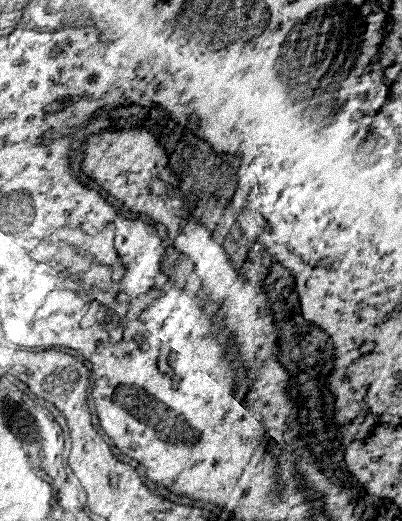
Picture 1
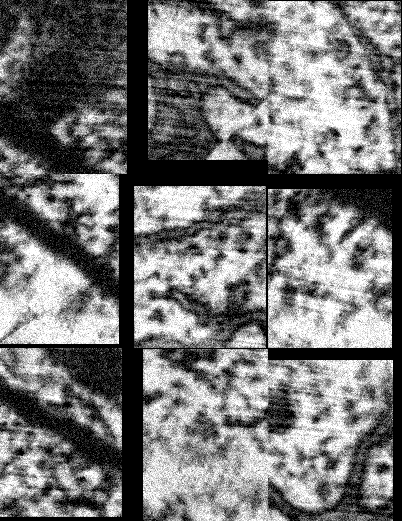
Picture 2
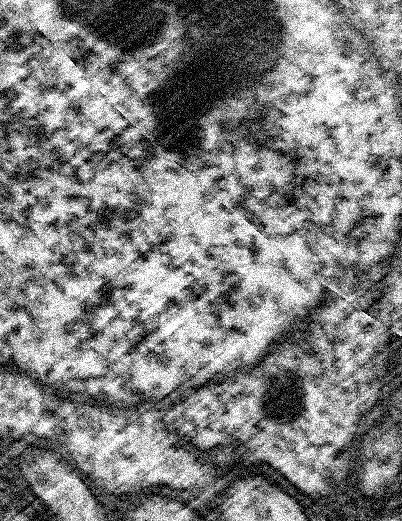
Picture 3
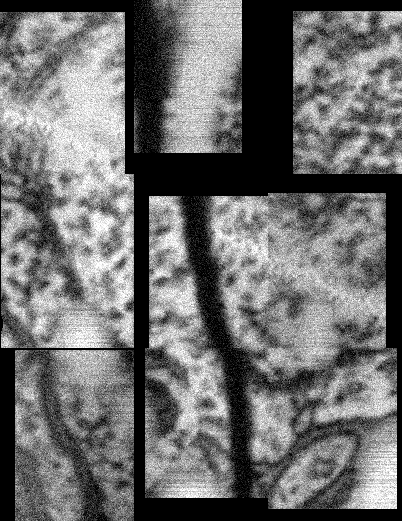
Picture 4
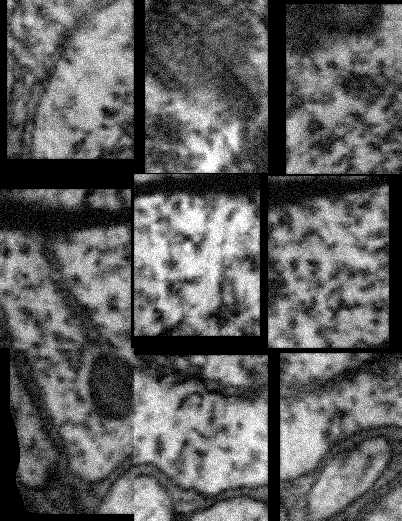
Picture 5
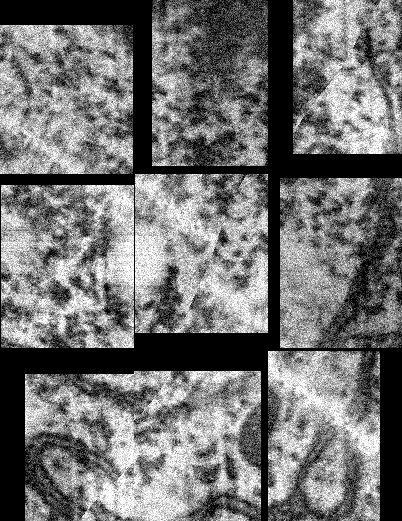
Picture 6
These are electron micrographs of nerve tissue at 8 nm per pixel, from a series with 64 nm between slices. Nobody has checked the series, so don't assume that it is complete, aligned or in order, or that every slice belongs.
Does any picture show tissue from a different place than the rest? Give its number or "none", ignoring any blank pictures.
1

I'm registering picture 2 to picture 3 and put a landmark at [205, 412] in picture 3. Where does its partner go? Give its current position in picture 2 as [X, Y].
[200, 258]

